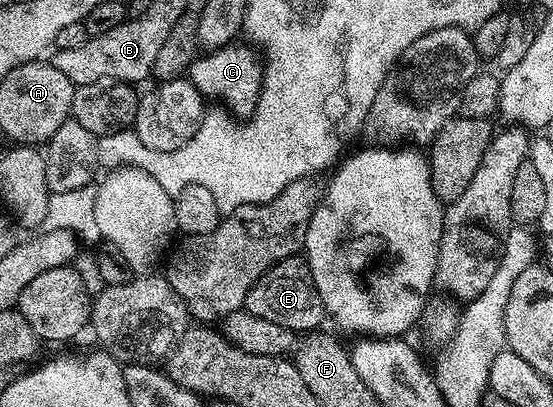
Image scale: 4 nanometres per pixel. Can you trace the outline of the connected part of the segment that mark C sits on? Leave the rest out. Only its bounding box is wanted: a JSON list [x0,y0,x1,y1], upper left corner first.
[189,42,263,117]

